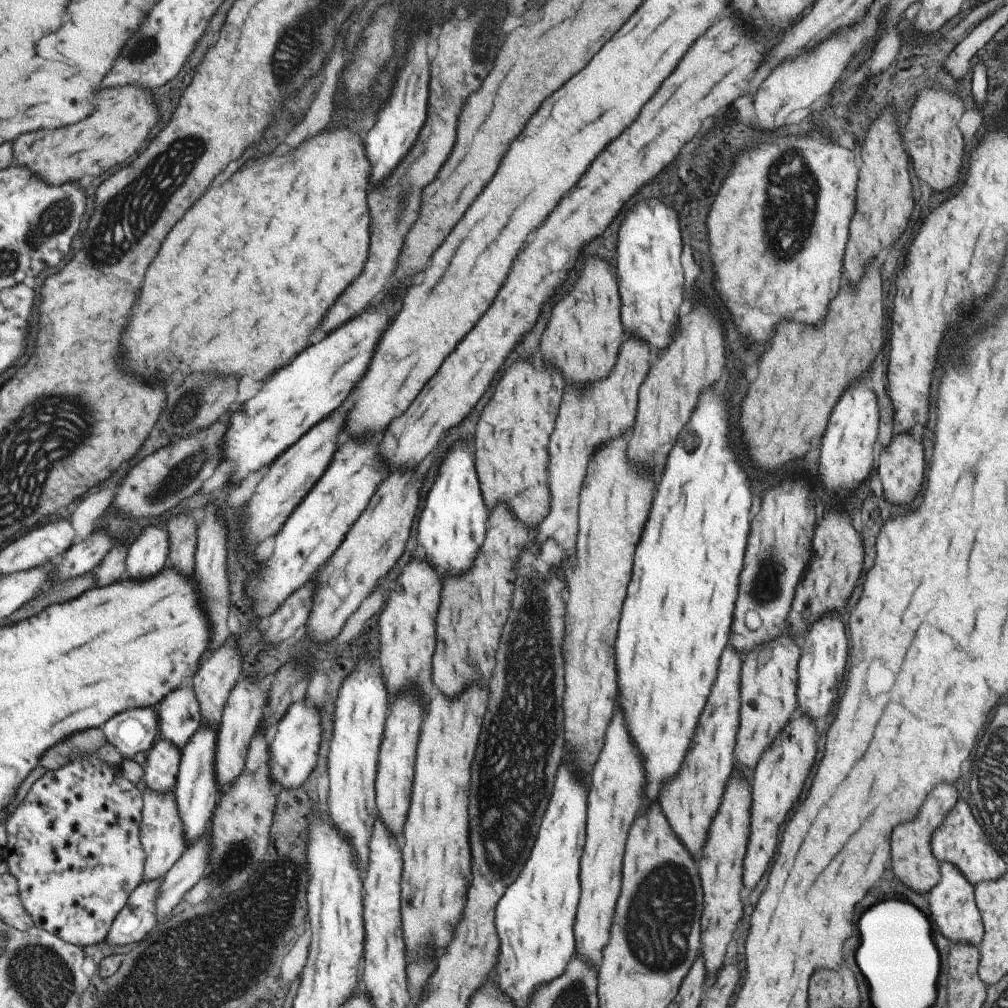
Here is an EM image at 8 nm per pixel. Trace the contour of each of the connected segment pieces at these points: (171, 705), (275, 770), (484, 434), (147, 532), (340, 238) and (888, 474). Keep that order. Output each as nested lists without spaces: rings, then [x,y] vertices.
[[[191,686],[177,688],[167,694],[159,708],[157,739],[167,739],[179,750],[189,740],[189,737],[200,727],[202,718],[197,697]]]
[[[305,697],[291,703],[284,711],[284,715],[279,720],[277,732],[268,744],[272,790],[277,790],[274,794],[281,788],[295,788],[303,784],[303,780],[309,776],[309,772],[317,762],[320,734],[319,712],[315,706],[305,704]]]
[[[515,362],[511,364],[511,368],[507,368],[507,372],[501,376],[501,380],[497,382],[495,386],[495,394],[493,398],[489,400],[489,404],[483,408],[481,416],[479,416],[479,422],[475,426],[475,434],[473,434],[473,458],[475,458],[475,472],[476,477],[478,478],[478,485],[480,488],[480,493],[483,499],[483,504],[486,506],[488,514],[494,509],[494,506],[497,505],[497,502],[503,503],[504,506],[510,510],[512,515],[529,531],[533,532],[533,528],[537,527],[539,523],[547,516],[547,513],[550,511],[550,492],[548,489],[548,460],[547,460],[547,440],[554,429],[555,418],[557,418],[557,406],[561,402],[561,392],[563,390],[563,378],[559,372],[547,372],[545,368],[539,368],[535,370],[529,362]]]
[[[164,525],[146,526],[128,545],[125,570],[131,578],[149,578],[157,574],[167,558],[168,530]]]
[[[339,126],[333,130],[323,130],[317,136],[303,140],[299,146],[287,148],[287,152],[283,154],[267,154],[263,160],[253,160],[245,168],[237,170],[231,178],[223,180],[219,186],[207,188],[205,194],[177,220],[177,224],[165,236],[155,260],[149,264],[145,272],[141,294],[135,302],[135,308],[131,310],[131,320],[121,336],[127,368],[131,368],[135,374],[143,378],[161,380],[163,384],[179,384],[189,372],[195,370],[199,372],[217,370],[223,376],[237,376],[237,378],[251,376],[253,380],[261,380],[275,366],[289,362],[303,348],[307,348],[309,334],[315,330],[315,324],[319,324],[319,320],[333,304],[337,294],[341,294],[345,286],[359,276],[363,262],[367,258],[369,214],[365,204],[367,196],[365,190],[367,190],[369,170],[371,166],[365,158],[363,144],[357,138],[357,134],[345,126]]]
[[[907,434],[893,435],[890,443],[880,450],[876,473],[889,504],[905,506],[919,494],[923,464],[921,444]]]

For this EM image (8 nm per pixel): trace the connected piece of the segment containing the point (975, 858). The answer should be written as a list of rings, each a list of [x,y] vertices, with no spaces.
[[[959,800],[947,813],[942,826],[931,835],[930,849],[938,864],[953,865],[969,884],[975,886],[984,881],[996,881],[997,876],[1003,876],[1007,872],[1005,862],[999,858],[999,852],[991,847],[985,836],[986,832],[979,828],[971,816],[969,806]]]

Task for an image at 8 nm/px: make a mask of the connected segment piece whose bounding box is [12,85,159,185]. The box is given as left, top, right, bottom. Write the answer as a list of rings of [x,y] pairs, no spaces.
[[[135,85],[99,88],[96,107],[84,119],[57,128],[31,131],[15,138],[12,146],[13,163],[30,168],[50,185],[59,185],[67,180],[79,180],[83,176],[99,176],[105,170],[117,166],[119,162],[125,162],[131,154],[135,154],[135,150],[143,146],[151,126],[159,120],[155,102],[149,96],[152,96],[151,92]]]

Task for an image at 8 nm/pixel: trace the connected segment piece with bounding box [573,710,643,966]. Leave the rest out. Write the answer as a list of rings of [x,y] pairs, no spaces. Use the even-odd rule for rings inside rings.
[[[613,712],[613,718],[605,732],[605,744],[599,752],[595,768],[591,772],[591,788],[587,792],[587,818],[585,818],[585,846],[579,862],[579,904],[573,924],[575,936],[574,956],[597,966],[601,950],[609,940],[609,926],[613,920],[613,908],[619,896],[621,880],[621,856],[625,850],[627,830],[635,820],[635,814],[643,798],[643,768],[639,754],[627,738],[621,712]]]

